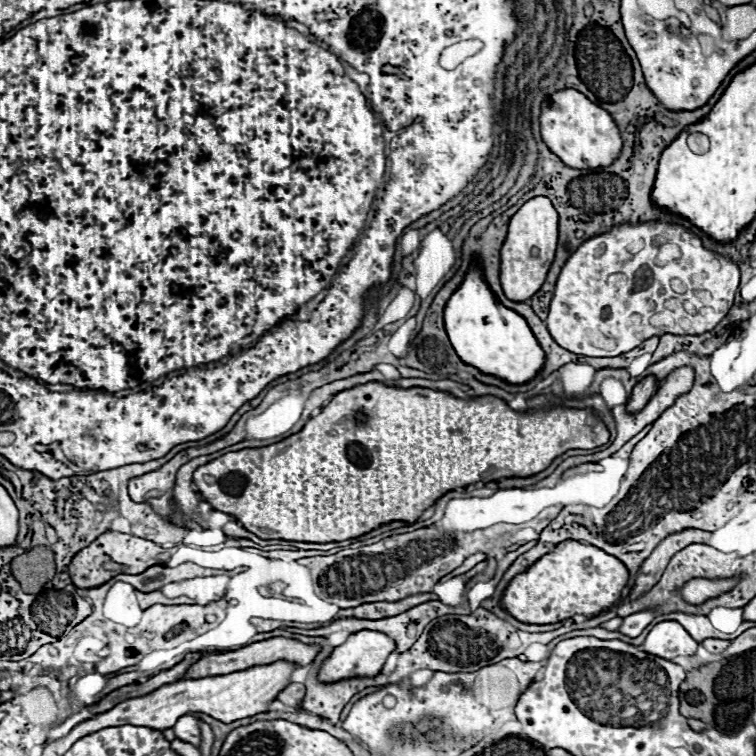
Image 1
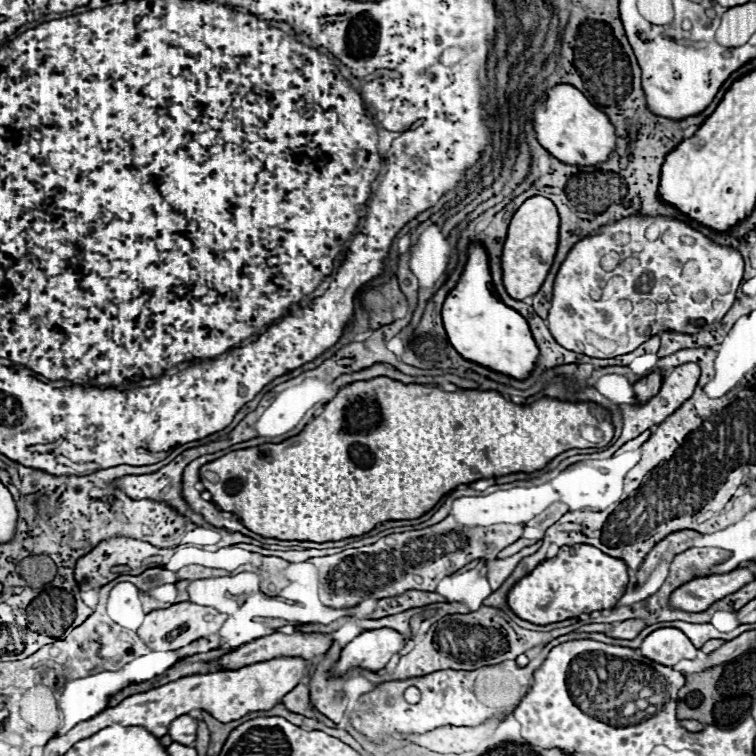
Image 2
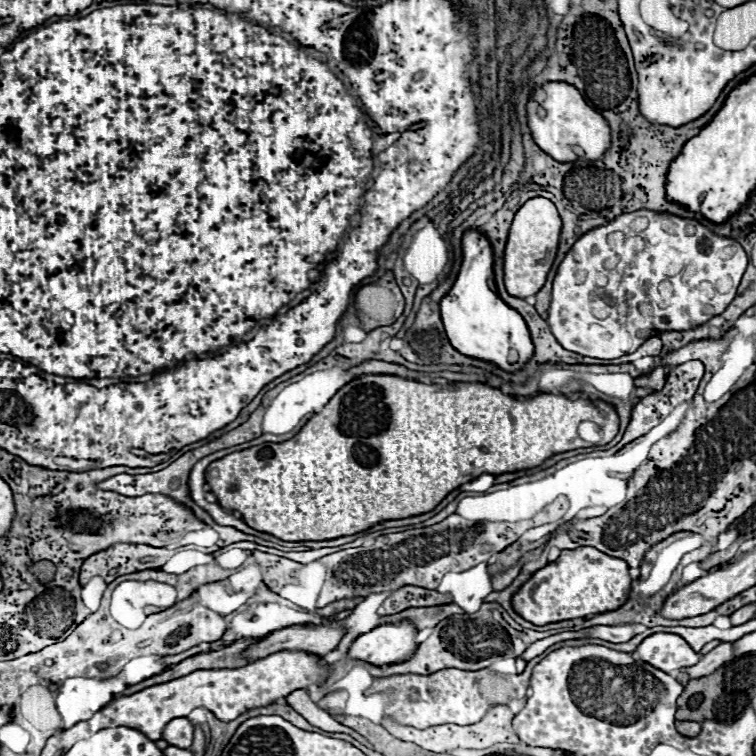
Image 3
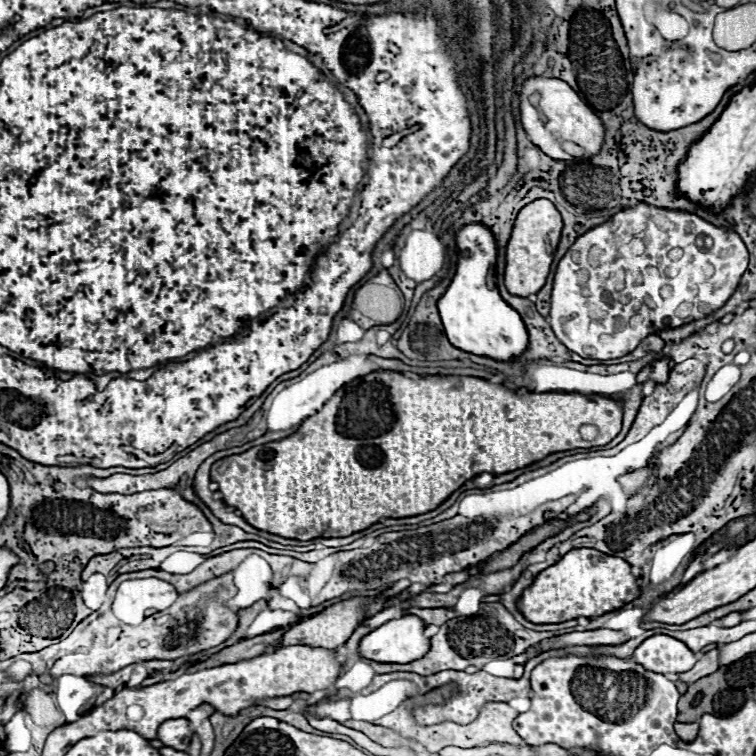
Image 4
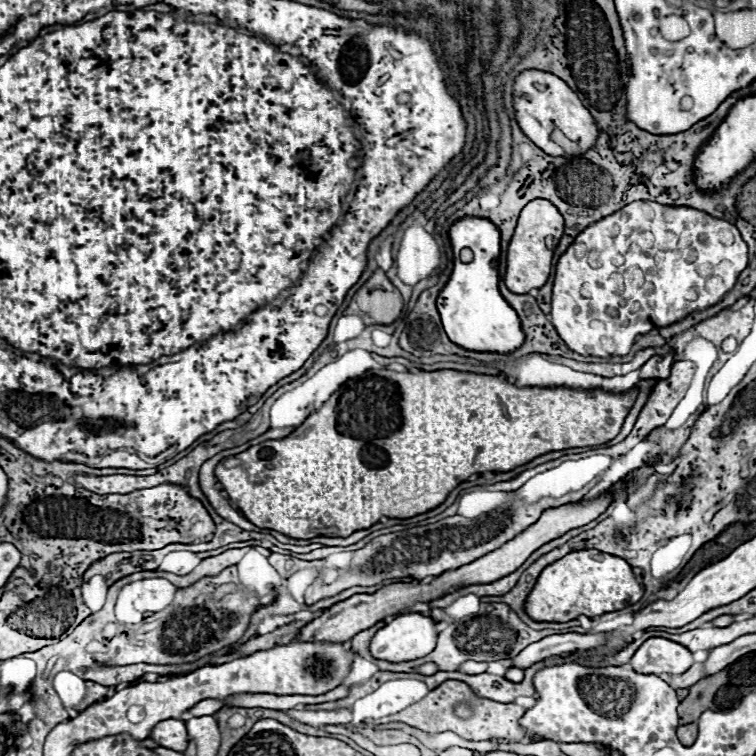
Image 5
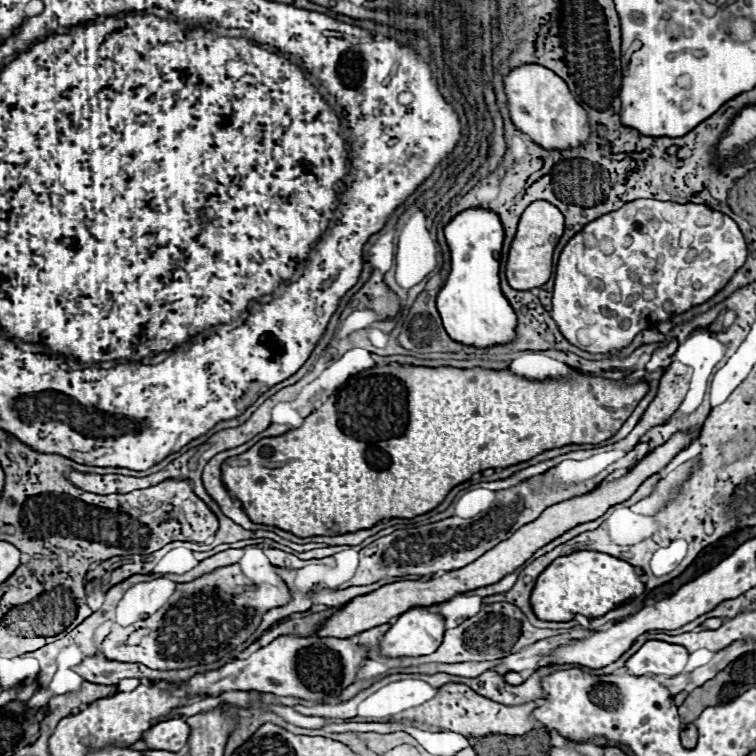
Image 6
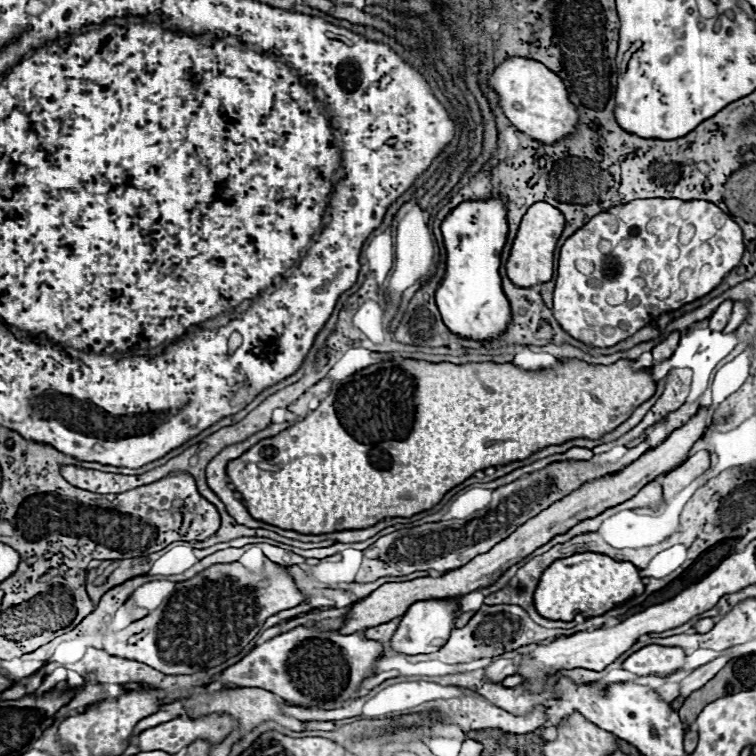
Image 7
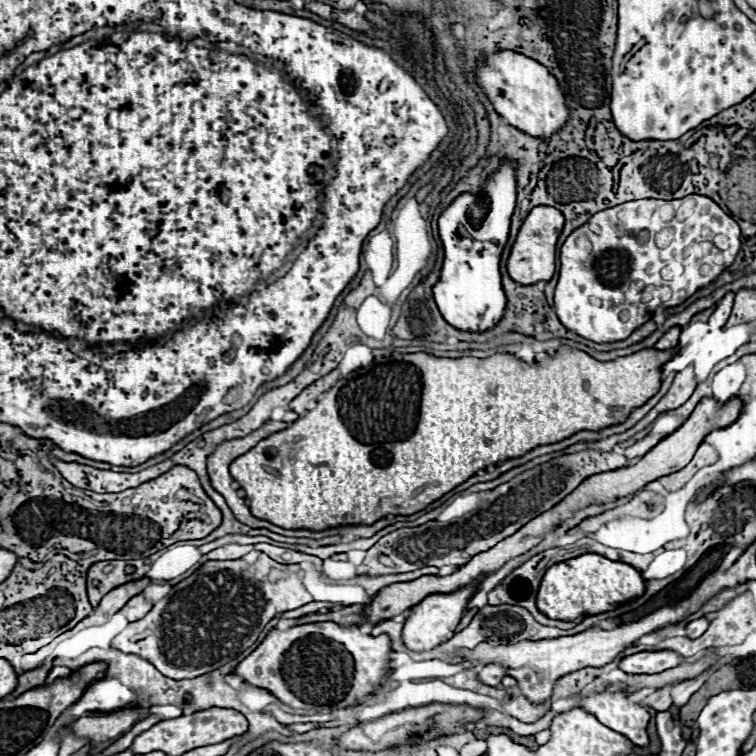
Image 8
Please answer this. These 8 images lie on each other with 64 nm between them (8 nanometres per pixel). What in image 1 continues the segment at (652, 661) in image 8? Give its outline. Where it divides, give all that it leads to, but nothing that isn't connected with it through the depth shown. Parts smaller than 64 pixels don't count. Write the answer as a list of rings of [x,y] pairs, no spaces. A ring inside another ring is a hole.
[[[660,622],[656,624],[644,640],[644,652],[662,656],[664,660],[674,660],[678,656],[692,656],[698,650],[698,644],[678,622]]]

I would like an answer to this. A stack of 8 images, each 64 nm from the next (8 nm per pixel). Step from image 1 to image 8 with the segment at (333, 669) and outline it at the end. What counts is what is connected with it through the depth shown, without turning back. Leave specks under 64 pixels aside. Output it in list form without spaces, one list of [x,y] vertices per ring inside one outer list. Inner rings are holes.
[[[484,578],[474,580],[472,584],[466,584],[466,586],[454,590],[454,592],[448,592],[448,594],[432,594],[432,596],[426,596],[420,604],[416,604],[412,608],[412,614],[408,616],[408,620],[404,624],[404,630],[402,630],[404,644],[410,650],[432,650],[440,642],[450,640],[450,636],[454,636],[454,630],[456,630],[456,626],[460,624],[460,620],[462,620],[462,616],[466,612],[466,606],[468,606],[470,598],[474,596],[474,592],[482,584],[482,580]]]

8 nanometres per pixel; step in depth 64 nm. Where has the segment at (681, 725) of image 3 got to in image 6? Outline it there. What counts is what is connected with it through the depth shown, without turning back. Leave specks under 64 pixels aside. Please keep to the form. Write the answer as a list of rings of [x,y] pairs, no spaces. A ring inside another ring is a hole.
[[[688,724],[684,730],[682,730],[682,744],[686,748],[694,748],[696,746],[696,738],[698,738],[698,732],[696,732],[696,726],[694,724]]]

